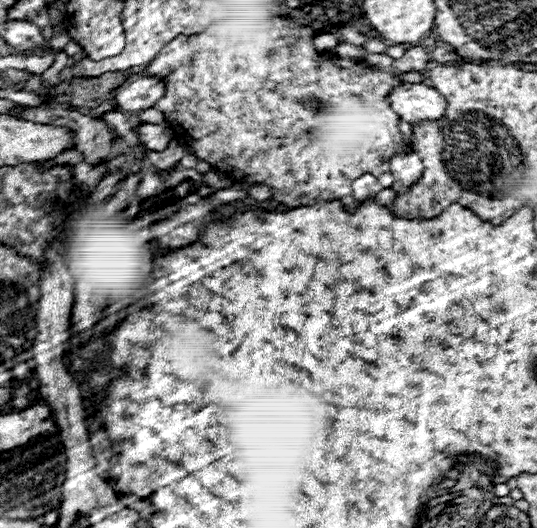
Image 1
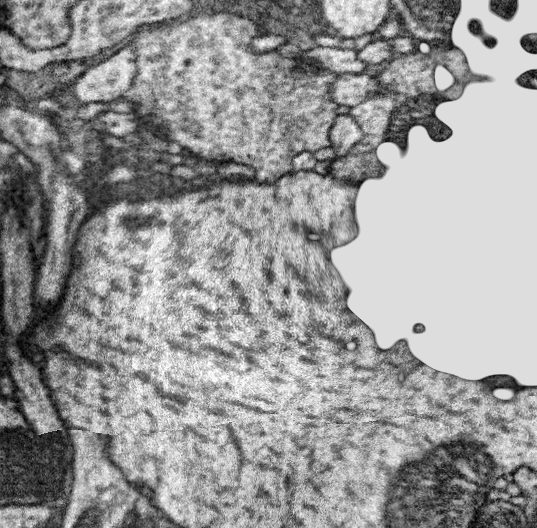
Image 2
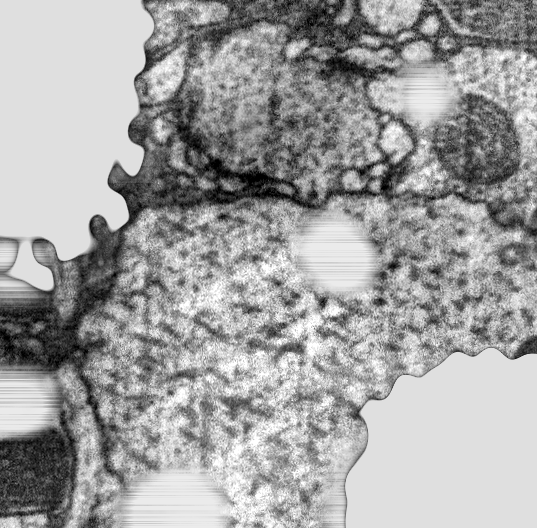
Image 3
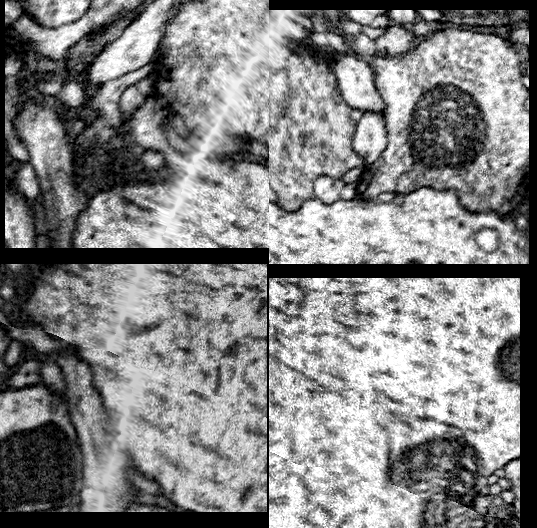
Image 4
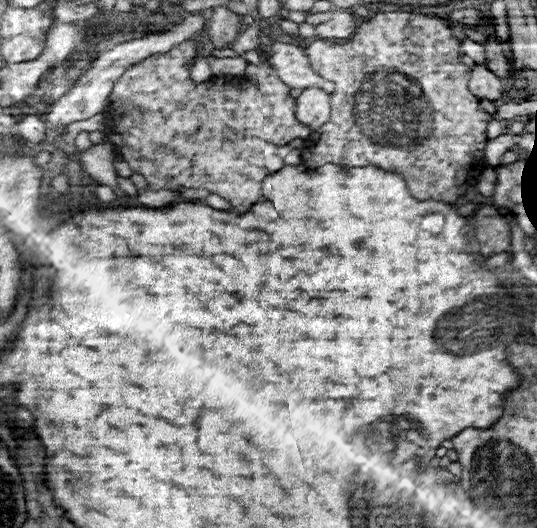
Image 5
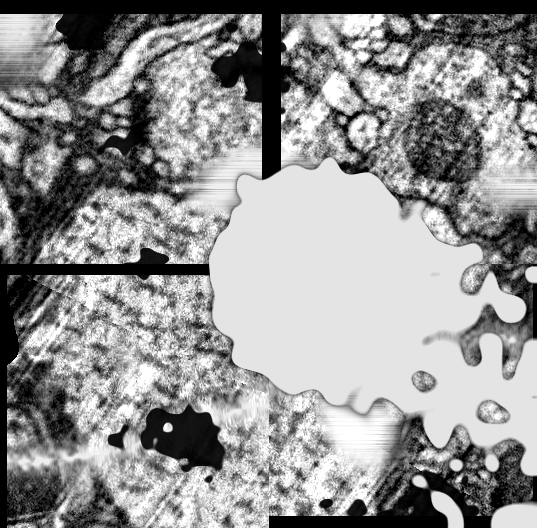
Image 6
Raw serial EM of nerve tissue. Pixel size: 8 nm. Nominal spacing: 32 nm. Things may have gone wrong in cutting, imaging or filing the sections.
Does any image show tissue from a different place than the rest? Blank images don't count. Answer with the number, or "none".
none

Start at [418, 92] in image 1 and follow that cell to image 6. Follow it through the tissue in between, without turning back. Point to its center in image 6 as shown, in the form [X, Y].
[335, 89]

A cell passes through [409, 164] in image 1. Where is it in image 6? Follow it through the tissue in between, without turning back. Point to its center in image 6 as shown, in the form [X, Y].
[362, 130]

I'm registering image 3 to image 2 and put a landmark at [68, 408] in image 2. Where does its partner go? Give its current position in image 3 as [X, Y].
[108, 406]

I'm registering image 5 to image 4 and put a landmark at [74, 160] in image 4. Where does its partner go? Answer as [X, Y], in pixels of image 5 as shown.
[41, 193]

